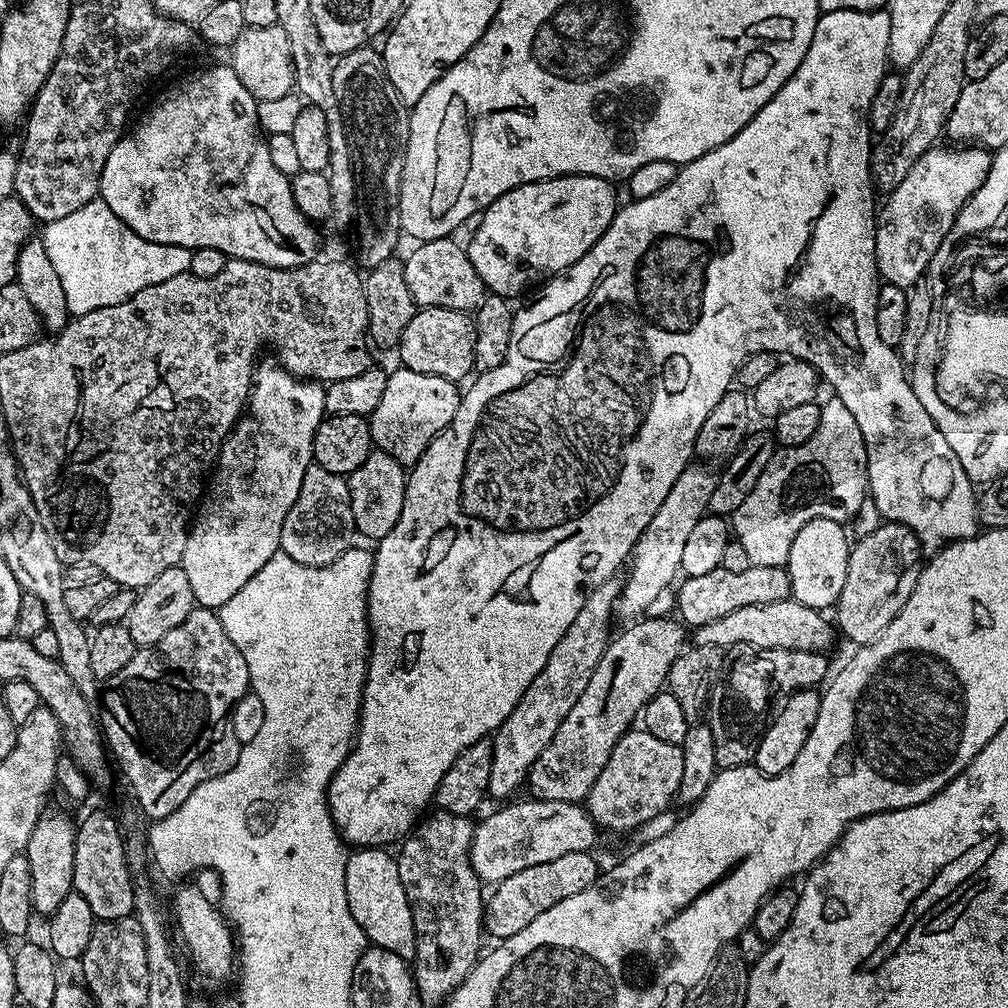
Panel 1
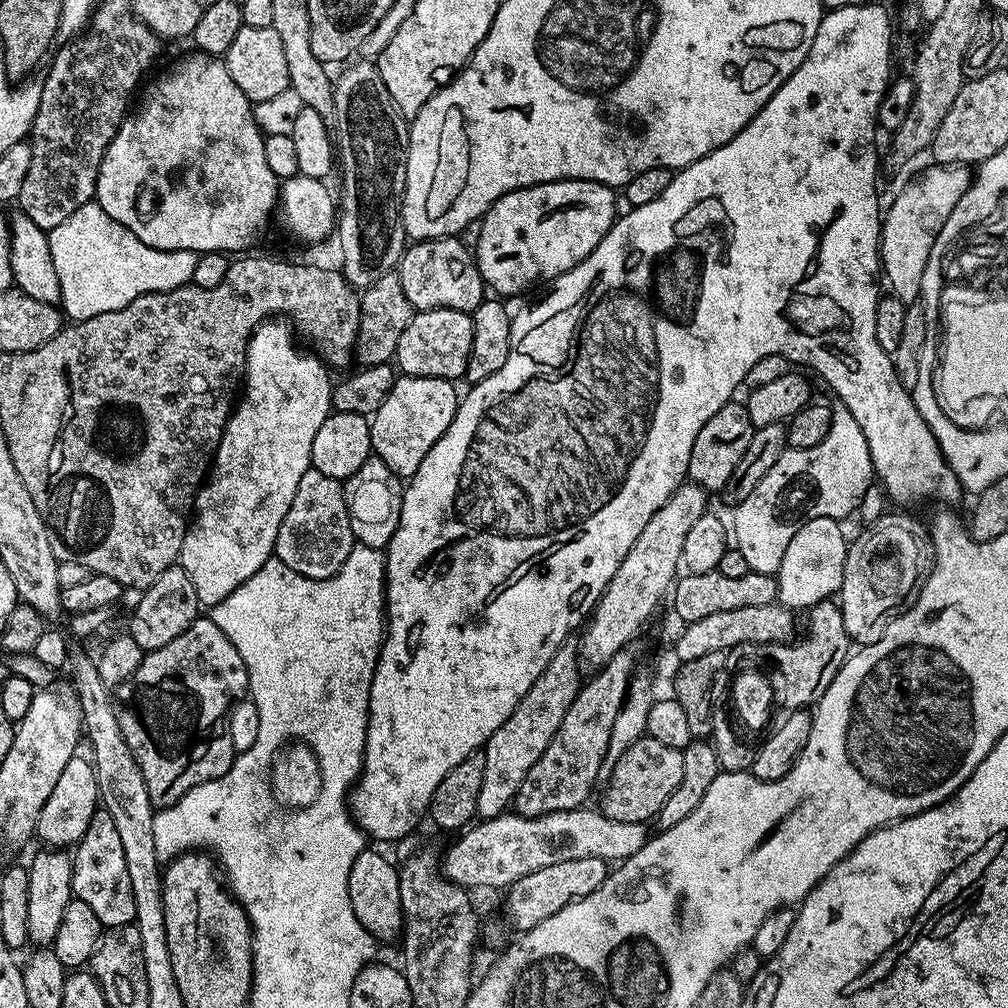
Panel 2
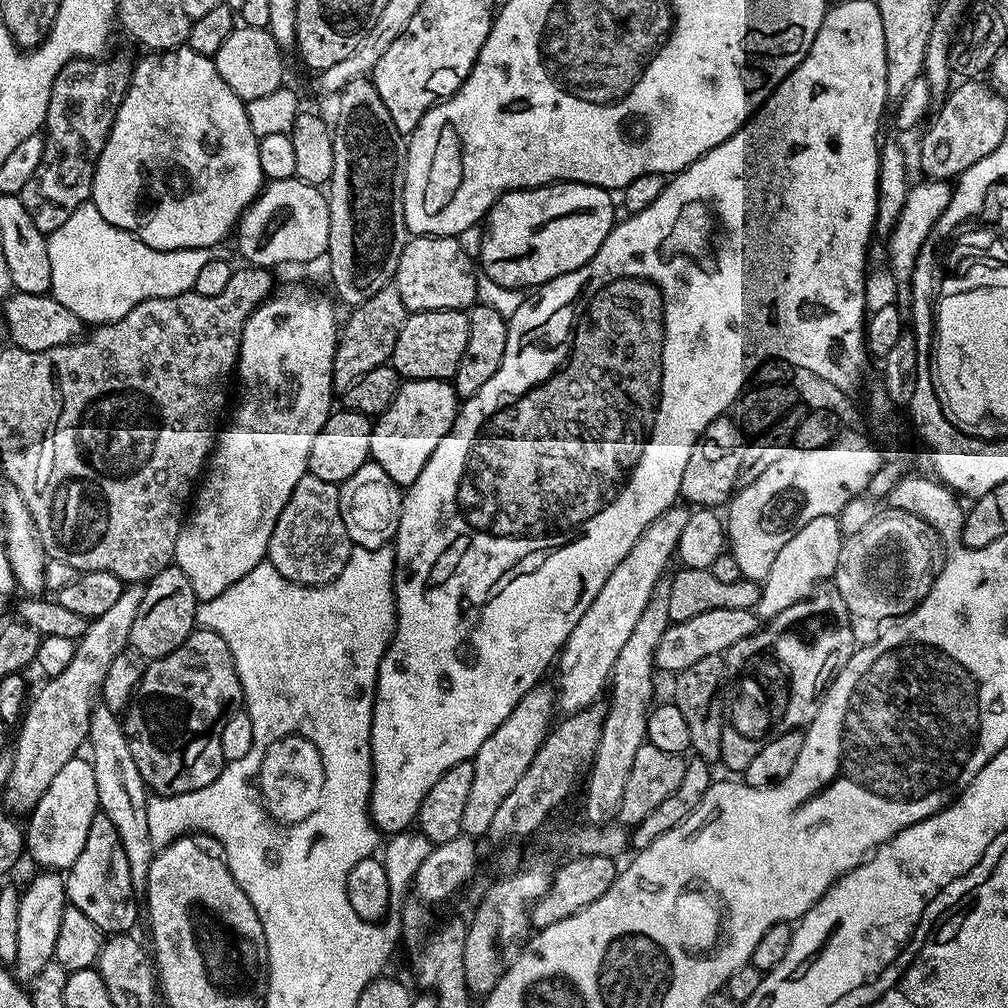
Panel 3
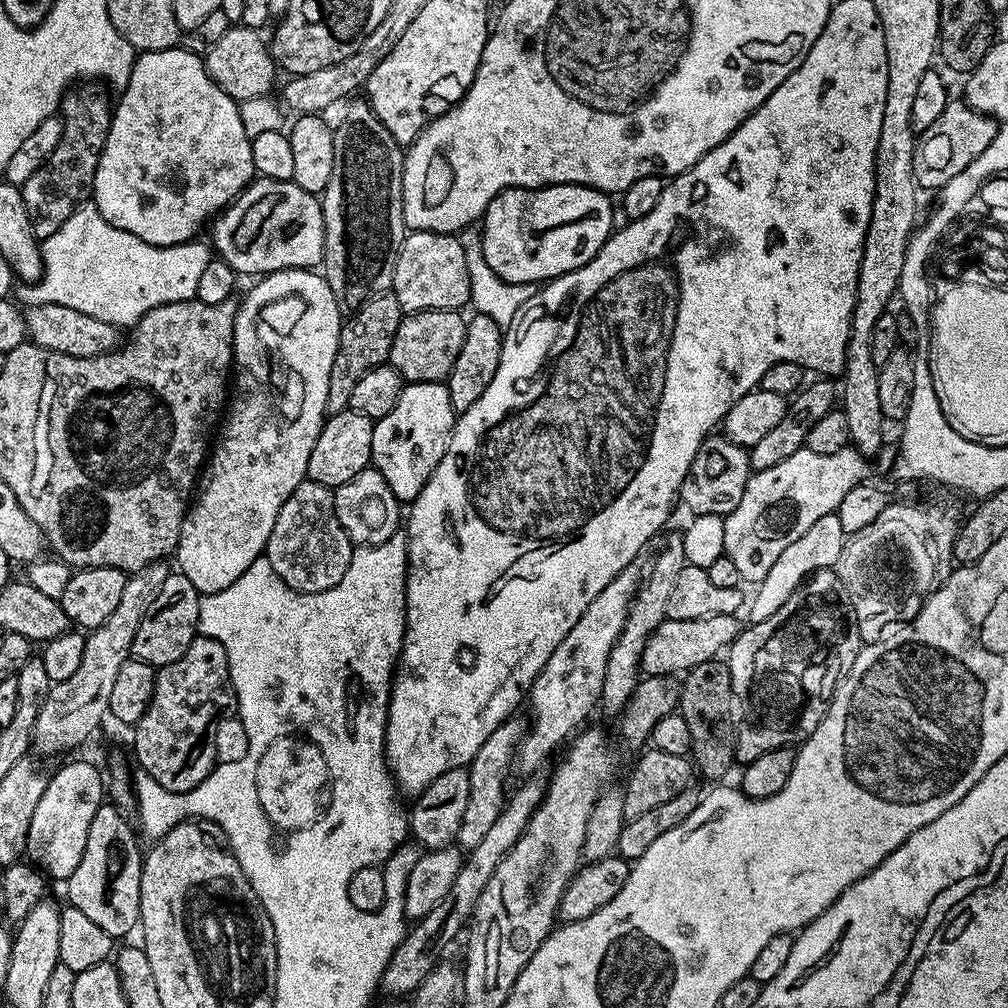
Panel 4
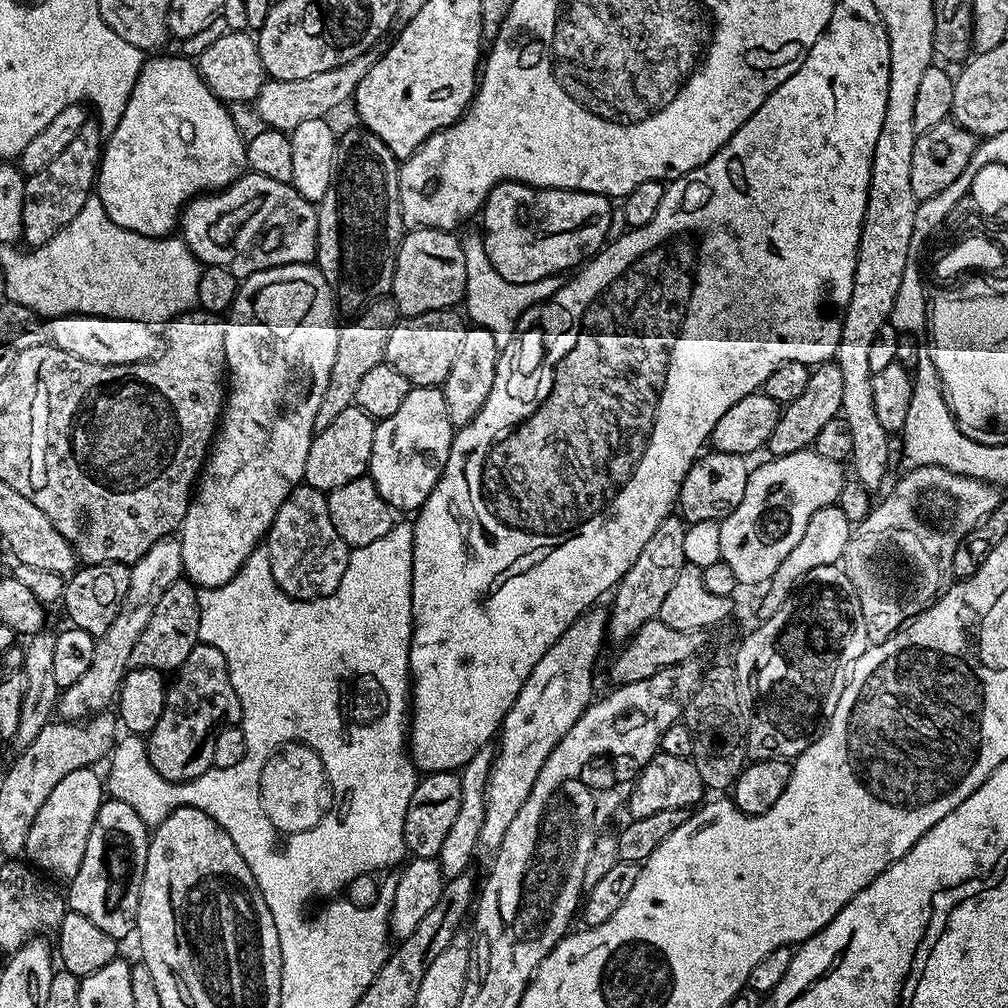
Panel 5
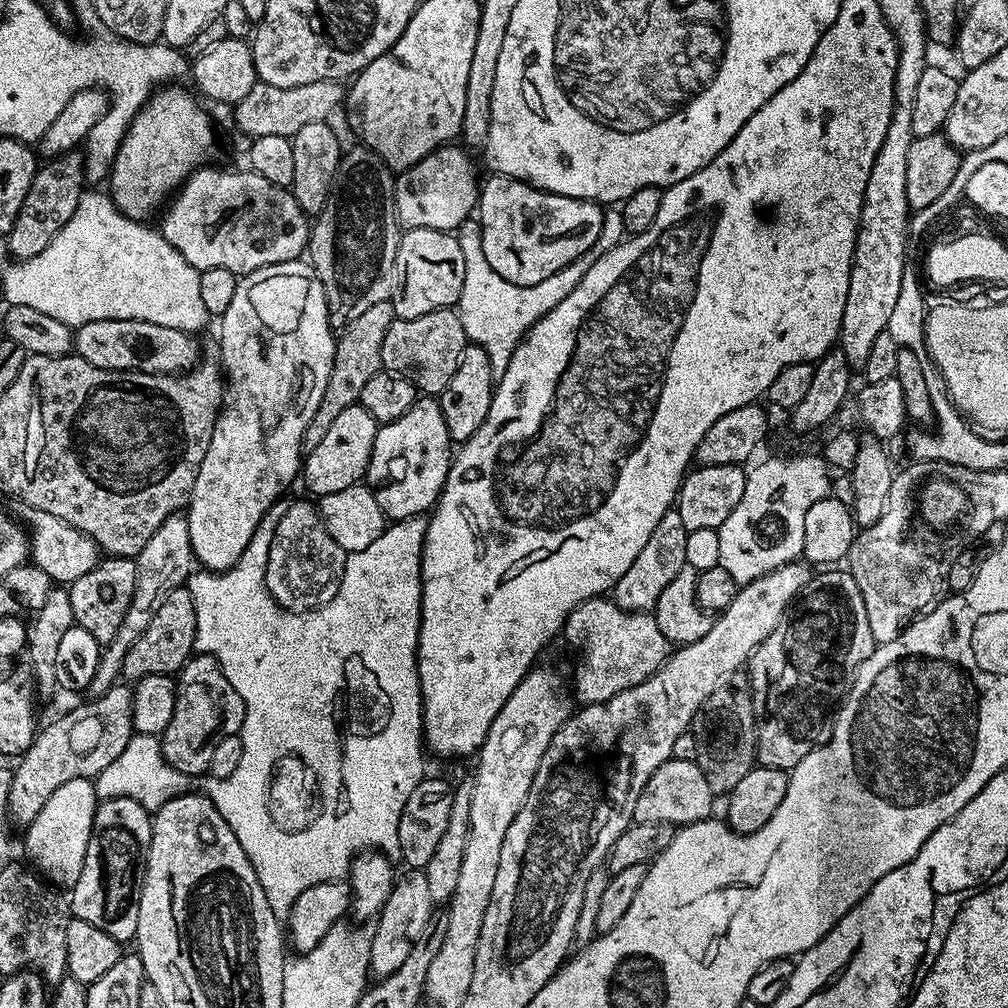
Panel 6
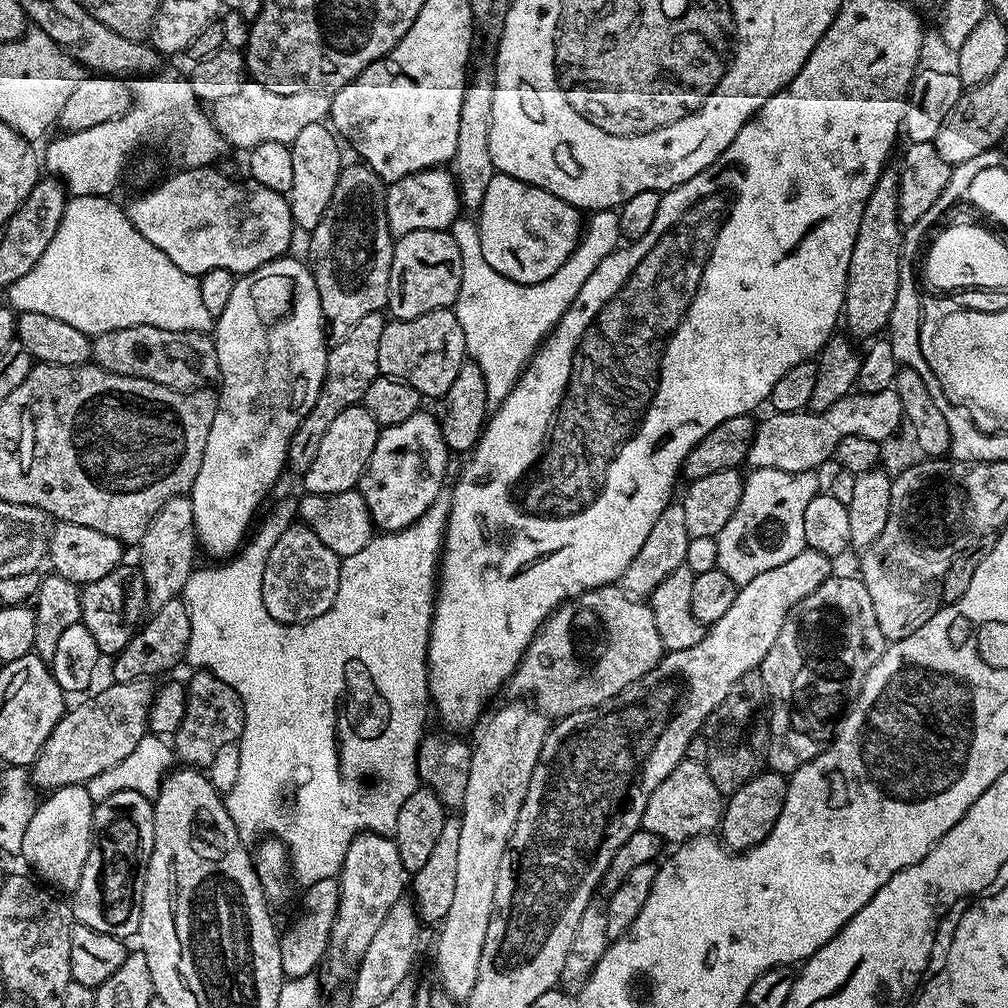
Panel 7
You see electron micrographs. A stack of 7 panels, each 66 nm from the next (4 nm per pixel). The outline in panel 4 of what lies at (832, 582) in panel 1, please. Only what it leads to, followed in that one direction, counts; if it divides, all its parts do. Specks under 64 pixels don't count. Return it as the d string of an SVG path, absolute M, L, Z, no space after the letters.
M834 514L818 518L818 522L814 522L814 526L810 526L810 530L806 530L806 534L802 534L802 538L790 542L790 546L786 546L786 550L782 550L778 562L774 562L774 566L770 566L770 574L766 574L766 578L759 581L757 588L760 589L757 590L753 600L751 597L750 607L747 609L747 612L749 611L747 619L754 624L766 622L766 618L770 618L770 614L774 614L774 610L783 606L813 572L820 572L823 568L835 569L838 558L842 554L845 539L846 533L842 530L842 522L838 522L838 518Z

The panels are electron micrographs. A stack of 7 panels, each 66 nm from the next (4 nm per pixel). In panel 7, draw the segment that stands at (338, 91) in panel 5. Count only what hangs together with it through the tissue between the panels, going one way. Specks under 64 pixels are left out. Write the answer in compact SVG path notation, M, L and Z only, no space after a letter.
M245 79L244 85L230 98L211 105L213 126L224 136L233 149L250 150L262 142L282 142L292 145L294 138L305 126L327 121L332 111L332 101L327 91L306 90L302 94L274 94L257 80Z

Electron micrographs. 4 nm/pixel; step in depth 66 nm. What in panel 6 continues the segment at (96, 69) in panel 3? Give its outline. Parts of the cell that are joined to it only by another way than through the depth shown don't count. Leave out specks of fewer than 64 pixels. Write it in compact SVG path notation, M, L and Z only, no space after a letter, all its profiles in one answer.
M73 150L41 163L30 182L30 190L26 190L26 199L18 210L18 218L14 218L12 231L7 233L9 257L21 261L42 254L58 230L70 222L70 214L78 210L78 202L84 197L85 191L84 158L79 151Z

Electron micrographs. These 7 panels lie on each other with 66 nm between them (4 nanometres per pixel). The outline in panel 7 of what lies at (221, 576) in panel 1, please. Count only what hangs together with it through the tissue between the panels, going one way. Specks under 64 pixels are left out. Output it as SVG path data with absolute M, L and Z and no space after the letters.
M288 259L271 260L269 264L263 264L261 268L256 268L253 272L243 273L237 279L234 294L230 294L230 303L226 305L226 310L222 310L222 314L215 317L214 320L214 339L216 341L216 353L218 354L218 370L220 371L216 413L214 414L214 423L210 425L210 435L206 438L206 450L202 453L202 470L198 470L198 478L194 478L190 499L194 510L194 526L196 527L199 547L203 551L205 548L212 556L224 556L220 558L231 557L245 543L246 533L244 534L244 531L248 527L251 529L254 524L252 515L259 510L264 495L279 482L280 475L286 472L288 447L292 441L292 436L298 430L300 423L306 418L306 414L310 414L314 402L318 402L318 394L322 390L322 382L326 374L330 344L329 341L324 341L326 321L318 298L316 279L312 277L311 267L303 259L300 259L301 261Z

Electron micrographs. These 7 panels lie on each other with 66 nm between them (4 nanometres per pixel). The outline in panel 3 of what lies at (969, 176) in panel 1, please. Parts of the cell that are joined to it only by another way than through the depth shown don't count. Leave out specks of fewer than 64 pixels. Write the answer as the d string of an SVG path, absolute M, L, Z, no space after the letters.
M925 179L923 183L913 183L909 187L906 206L902 206L902 210L896 219L896 225L892 228L892 234L886 240L887 267L892 267L893 278L898 283L904 284L904 288L898 289L896 297L894 297L896 307L901 310L911 309L912 289L908 285L911 285L912 282L916 259L926 242L926 238L934 230L938 218L942 218L946 206L950 206L950 198L952 197L953 185L951 183L929 179Z

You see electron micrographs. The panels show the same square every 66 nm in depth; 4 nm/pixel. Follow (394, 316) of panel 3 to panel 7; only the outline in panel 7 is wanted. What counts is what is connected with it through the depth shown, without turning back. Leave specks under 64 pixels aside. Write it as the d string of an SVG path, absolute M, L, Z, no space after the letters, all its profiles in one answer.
M383 311L366 314L366 318L362 318L337 339L340 340L337 344L333 343L329 347L326 374L322 390L318 394L318 402L314 402L310 414L306 414L306 418L300 423L288 447L287 467L291 471L293 468L297 474L303 474L310 470L310 462L314 462L314 454L318 454L318 445L322 443L322 437L333 424L334 418L338 418L342 410L357 407L363 401L370 382L374 382L374 378L380 375L378 342L382 338L385 323L386 316Z

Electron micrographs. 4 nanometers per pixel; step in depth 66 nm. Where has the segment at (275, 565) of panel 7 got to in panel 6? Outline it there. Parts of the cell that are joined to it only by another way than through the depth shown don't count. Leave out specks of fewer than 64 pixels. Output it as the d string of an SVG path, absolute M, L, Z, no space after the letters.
M308 500L289 503L286 514L282 514L282 522L278 522L278 530L274 530L274 542L270 542L268 551L264 581L269 594L288 612L309 612L326 606L326 602L338 594L344 573L346 553L334 538L330 538L319 507Z

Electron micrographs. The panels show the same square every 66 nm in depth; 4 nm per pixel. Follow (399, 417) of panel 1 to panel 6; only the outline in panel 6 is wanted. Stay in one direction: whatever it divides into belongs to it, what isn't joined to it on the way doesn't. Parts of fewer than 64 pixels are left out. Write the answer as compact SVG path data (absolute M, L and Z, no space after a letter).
M420 398L402 418L377 427L366 483L389 521L423 516L439 500L453 459L454 442L446 430L439 399Z

